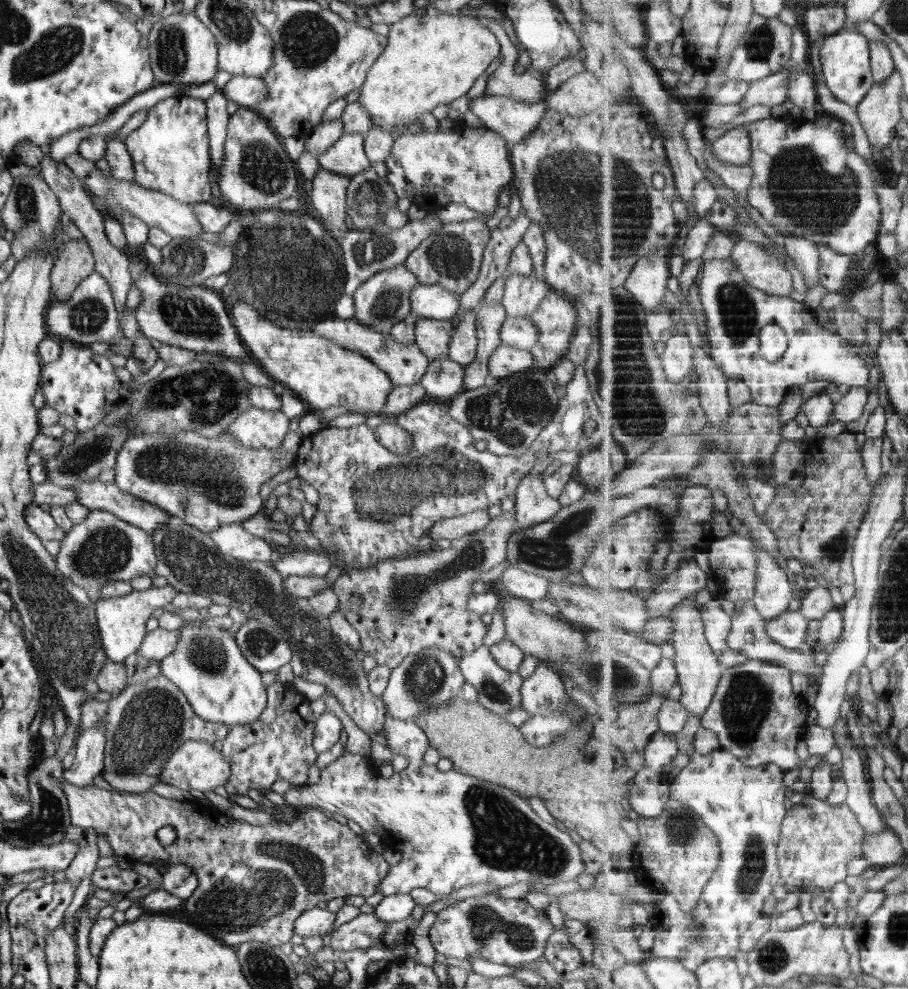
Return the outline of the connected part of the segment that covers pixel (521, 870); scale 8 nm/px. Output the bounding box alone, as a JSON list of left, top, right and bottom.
[282,715,585,898]

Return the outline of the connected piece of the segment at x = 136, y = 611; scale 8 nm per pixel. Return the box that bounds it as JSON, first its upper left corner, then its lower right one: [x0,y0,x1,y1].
[95,585,178,662]

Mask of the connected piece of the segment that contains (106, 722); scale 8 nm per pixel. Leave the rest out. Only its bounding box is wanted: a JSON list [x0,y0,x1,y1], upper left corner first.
[82,673,230,793]

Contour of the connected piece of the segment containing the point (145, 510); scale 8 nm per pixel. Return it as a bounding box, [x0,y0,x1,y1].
[72,479,171,533]

